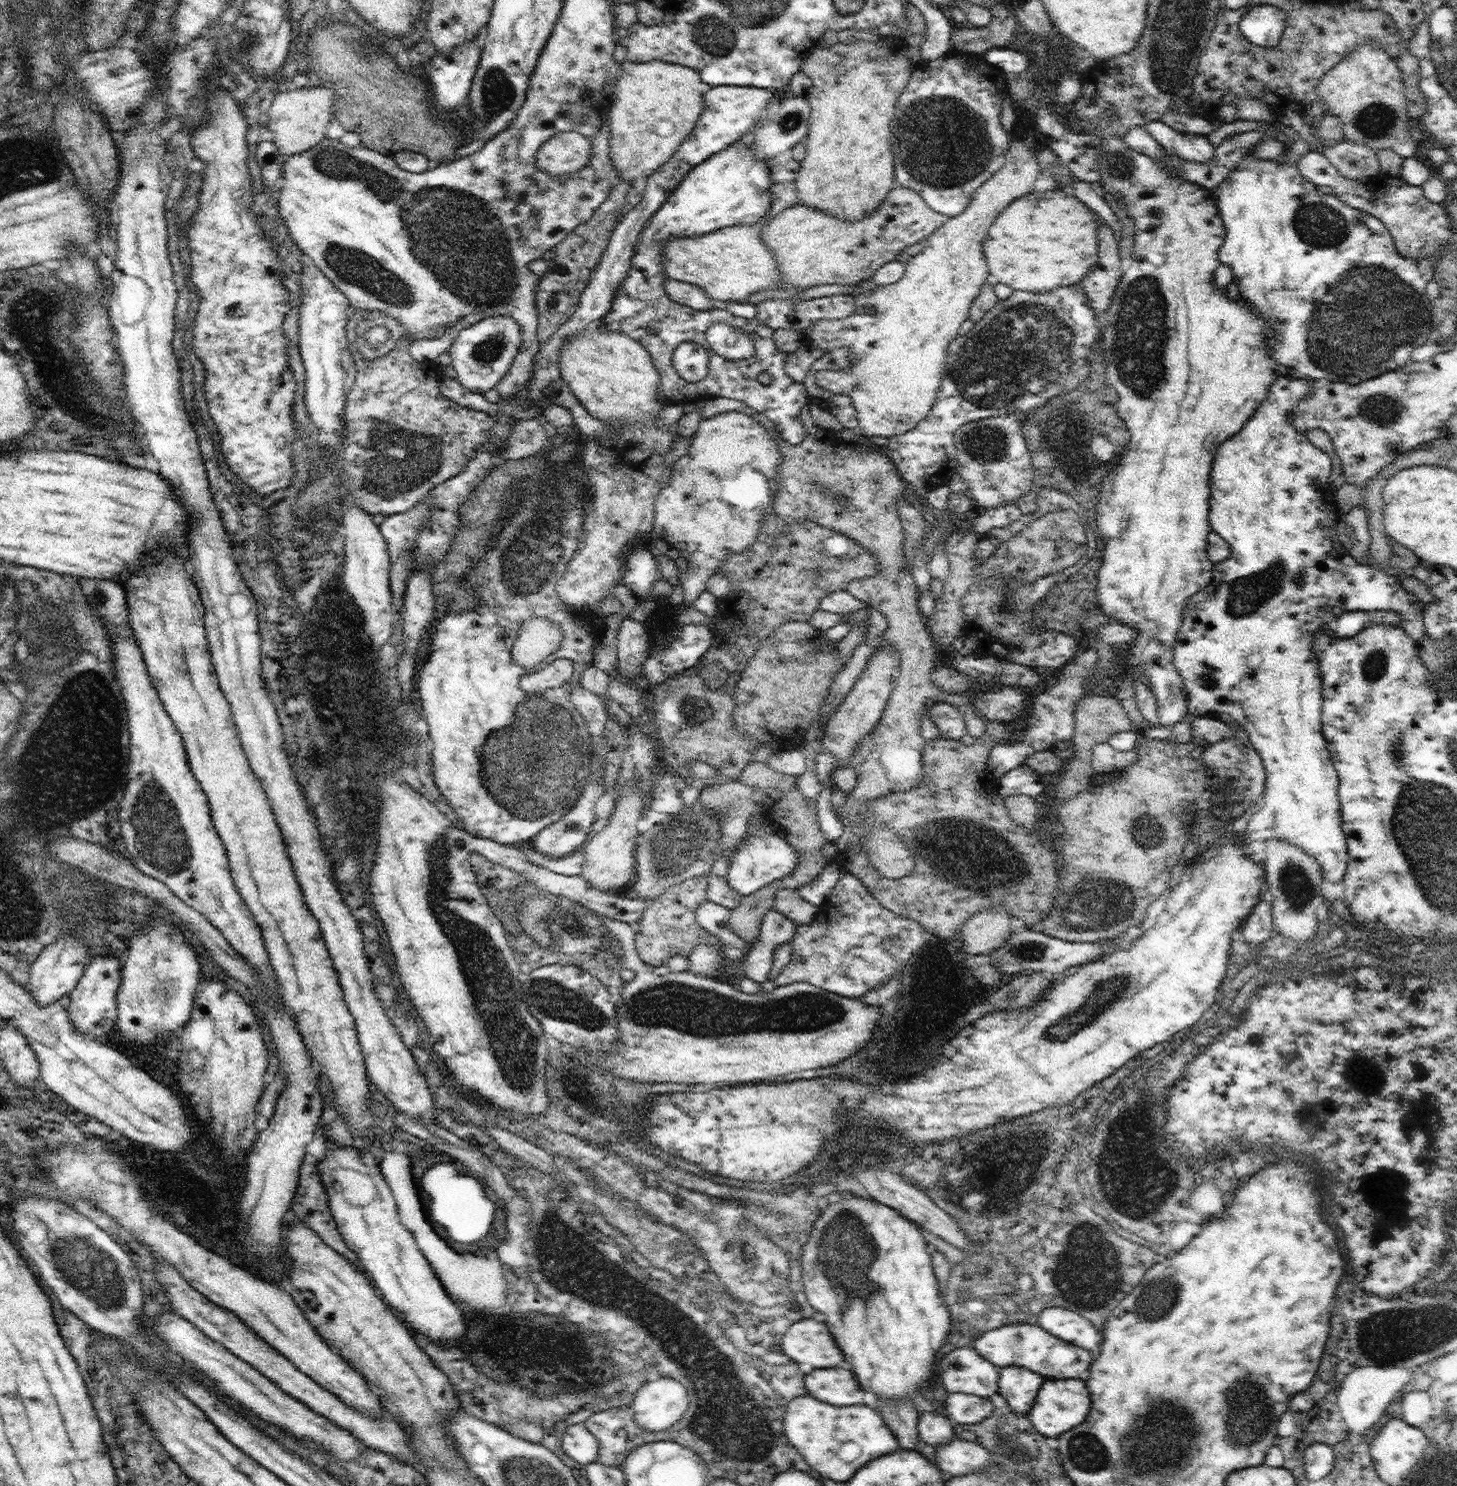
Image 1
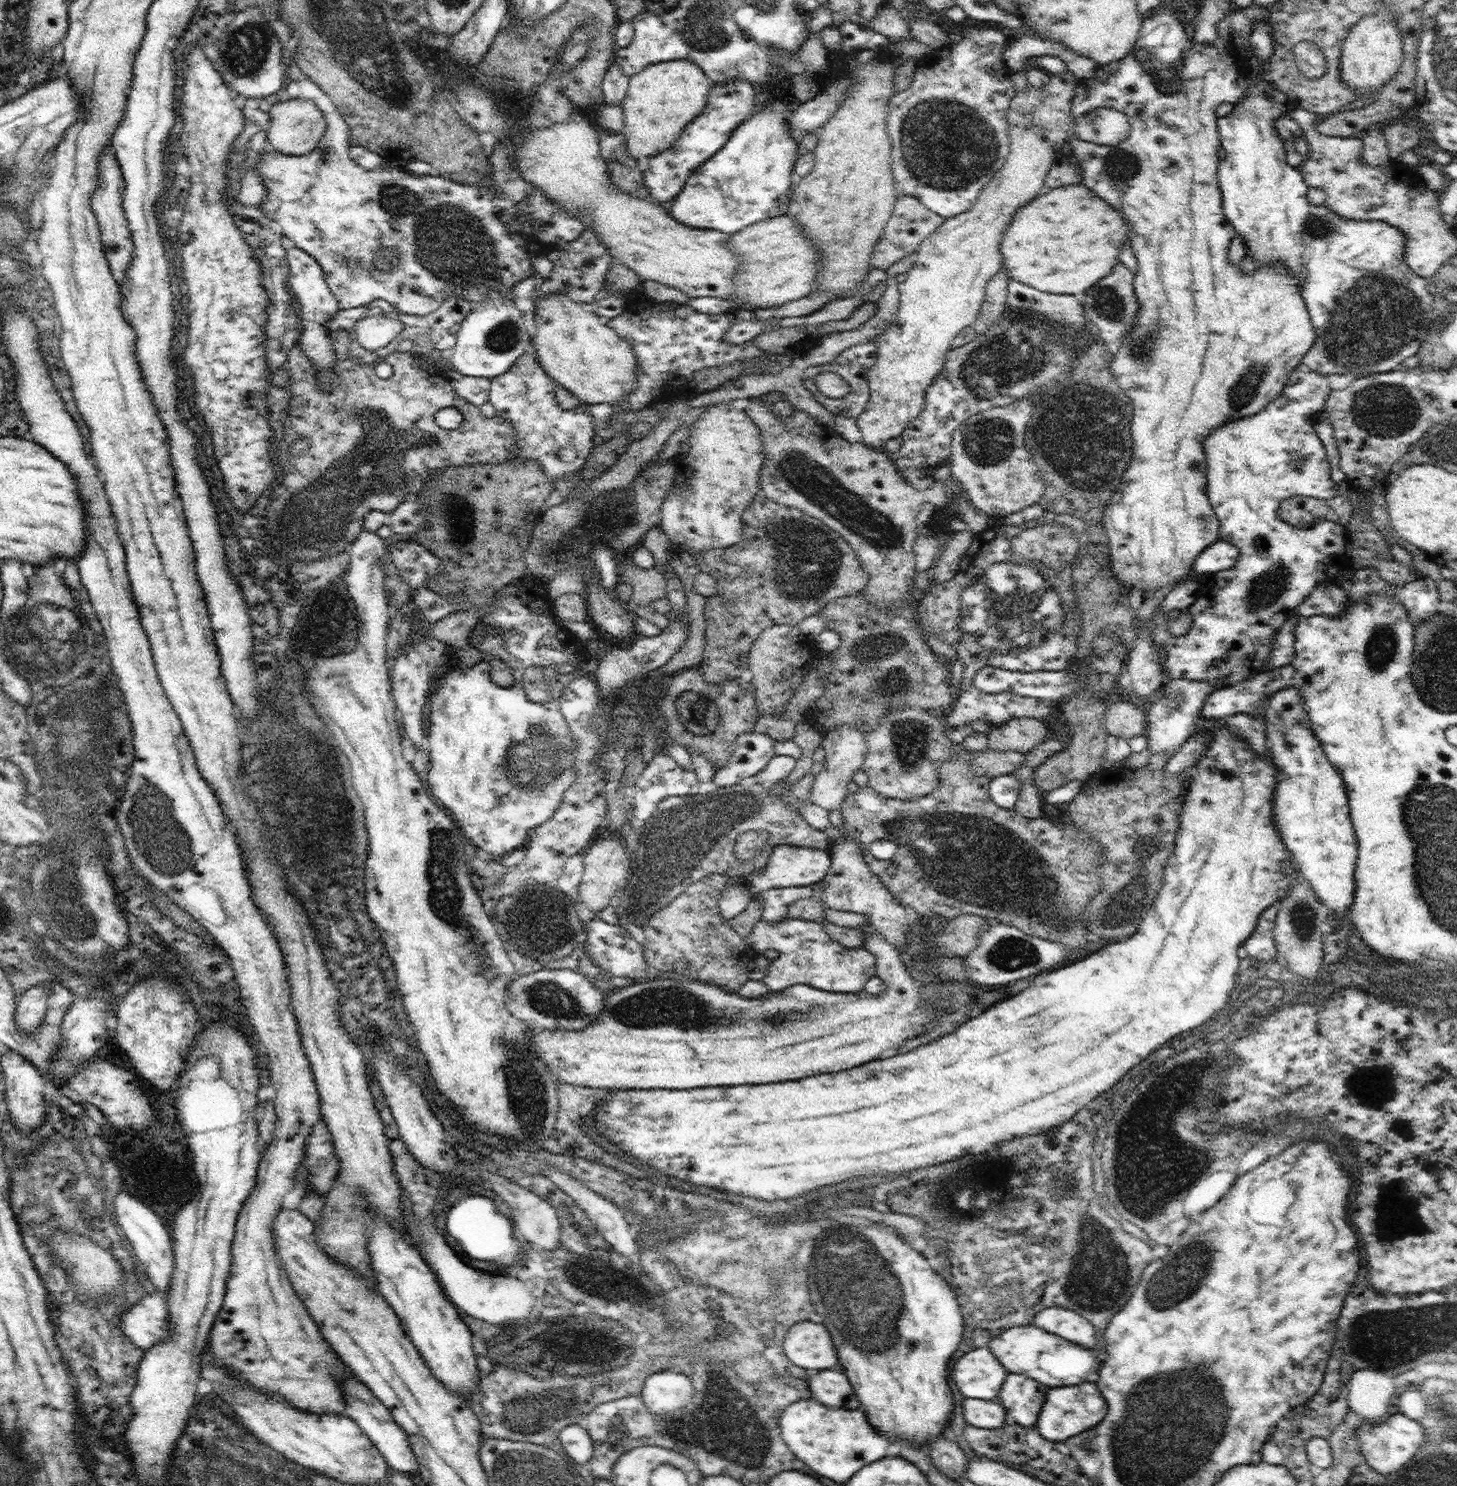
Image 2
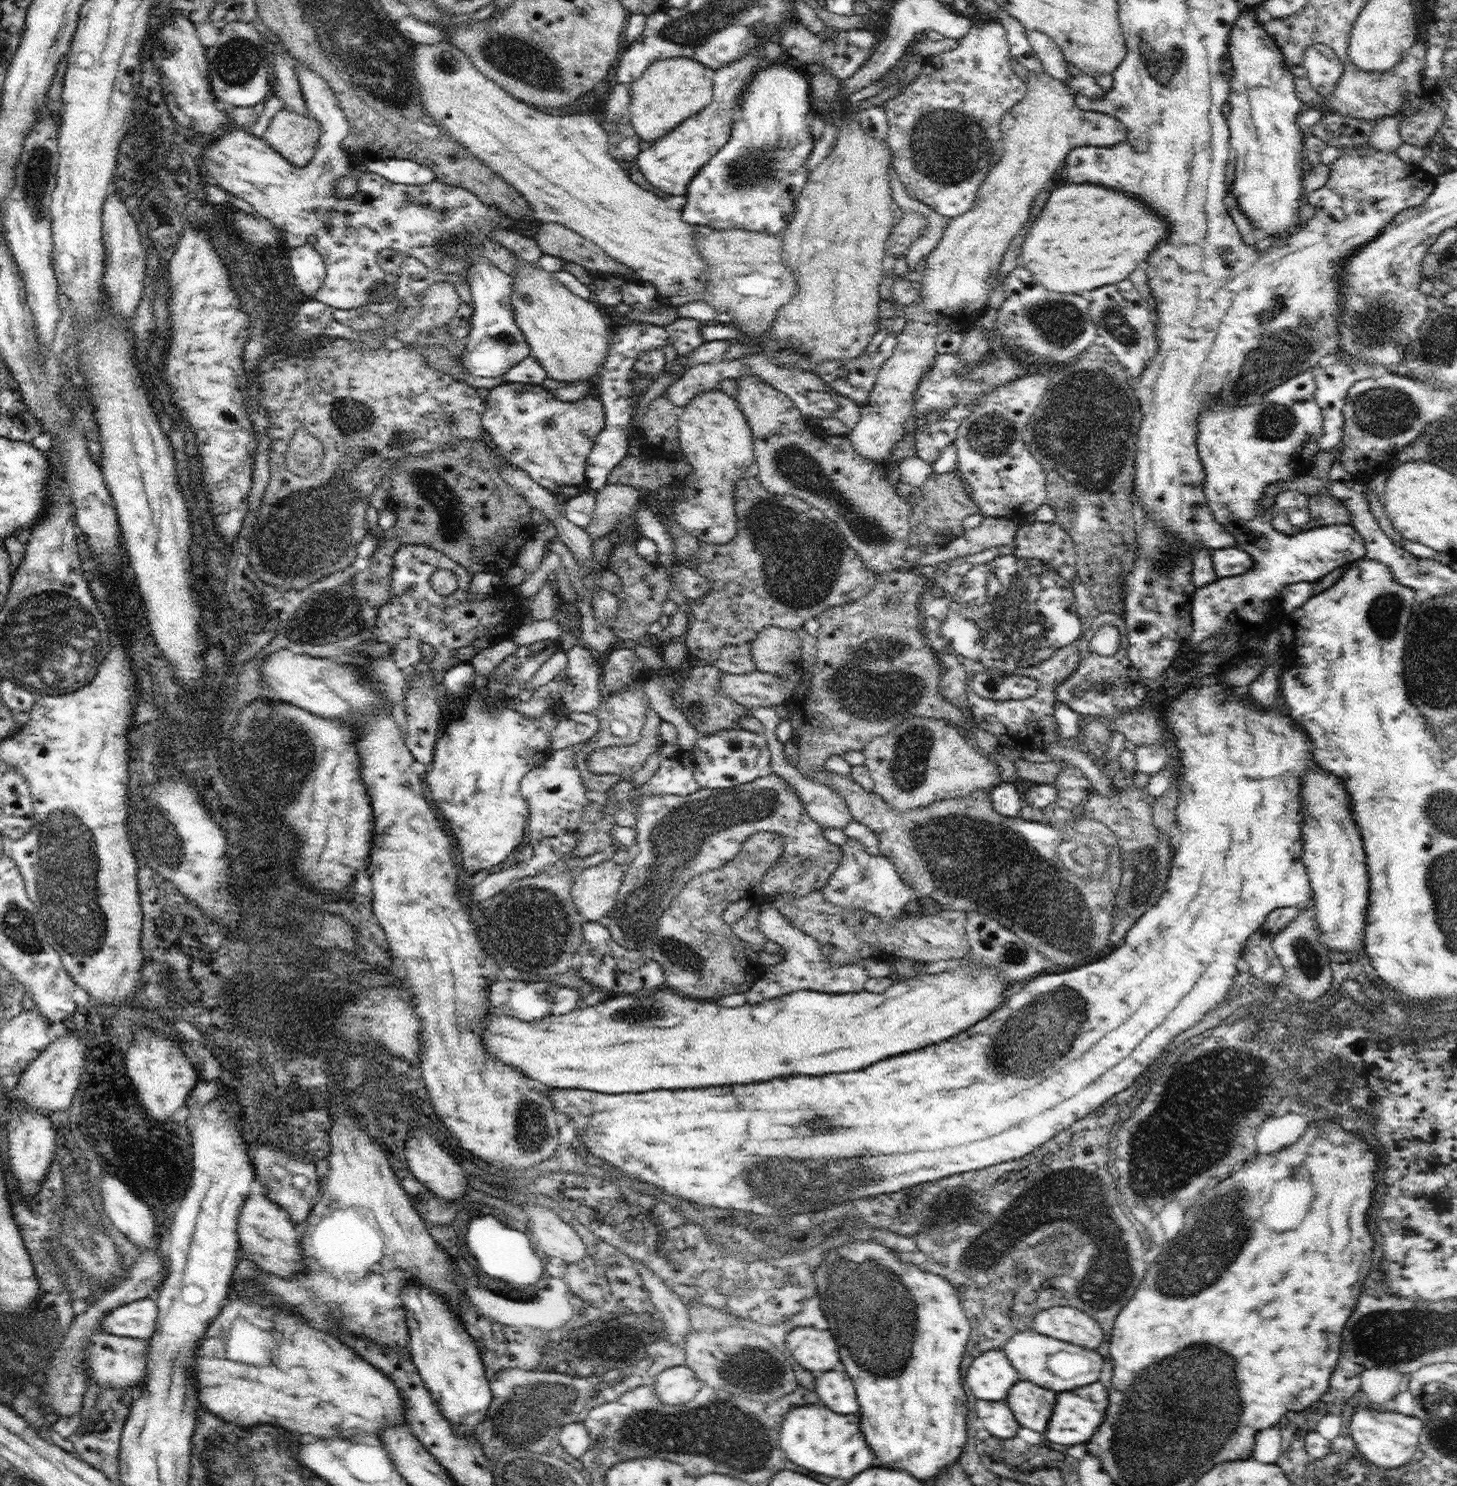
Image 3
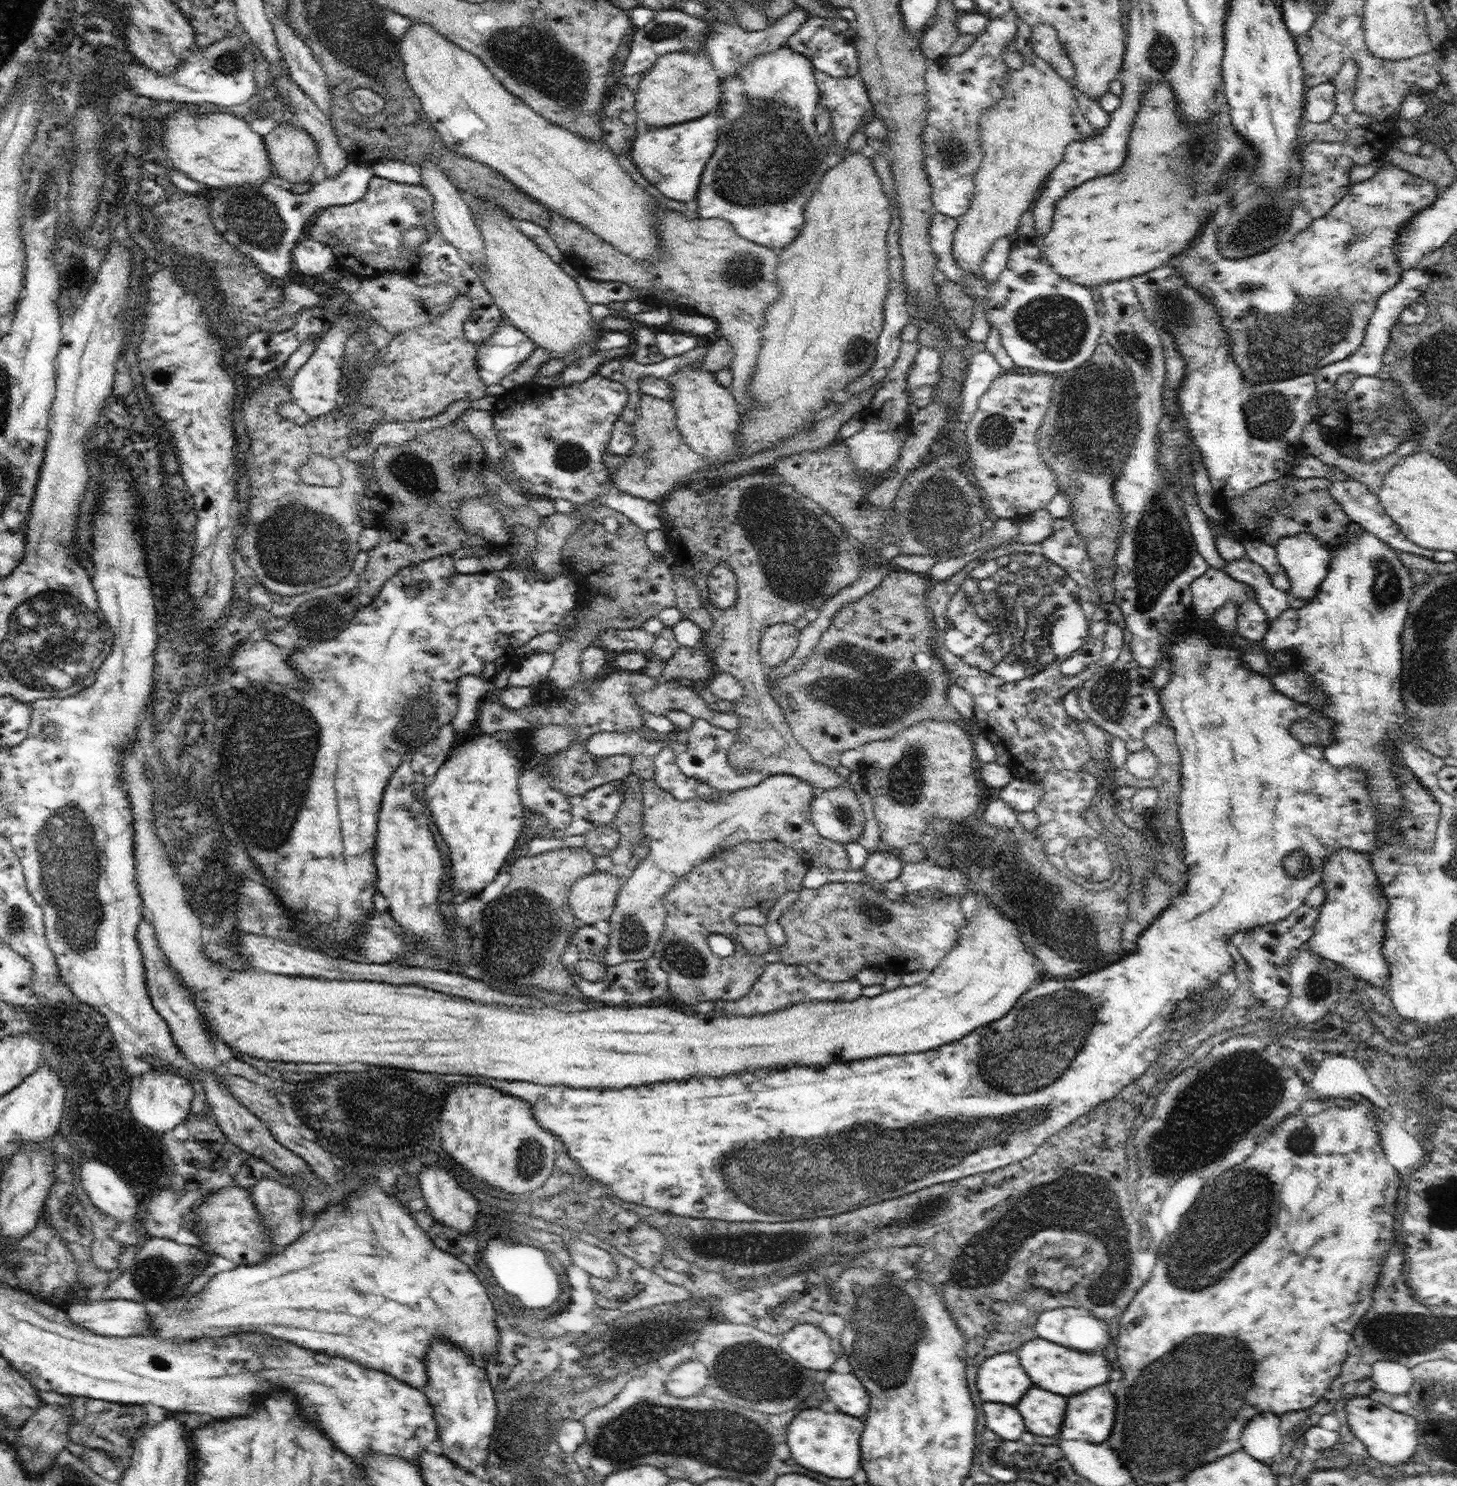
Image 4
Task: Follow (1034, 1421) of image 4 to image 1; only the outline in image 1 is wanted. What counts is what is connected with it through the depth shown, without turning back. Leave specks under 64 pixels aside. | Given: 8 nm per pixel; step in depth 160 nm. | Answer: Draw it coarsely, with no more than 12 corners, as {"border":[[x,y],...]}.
{"border":[[1016,1365],[1000,1368],[999,1393],[1027,1414],[1045,1378]]}

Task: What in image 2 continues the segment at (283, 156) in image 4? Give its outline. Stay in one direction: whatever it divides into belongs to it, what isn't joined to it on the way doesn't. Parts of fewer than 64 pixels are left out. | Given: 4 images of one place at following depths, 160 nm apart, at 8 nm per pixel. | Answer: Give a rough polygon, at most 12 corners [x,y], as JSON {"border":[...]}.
{"border":[[300,96],[277,102],[266,151],[302,156],[326,132],[323,112]]}

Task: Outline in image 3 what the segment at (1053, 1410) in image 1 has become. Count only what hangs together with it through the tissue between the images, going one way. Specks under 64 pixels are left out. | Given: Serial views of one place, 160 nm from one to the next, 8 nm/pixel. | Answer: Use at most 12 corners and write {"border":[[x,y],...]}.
{"border":[[1100,1382],[1056,1396],[1048,1444],[1088,1442],[1102,1424]]}

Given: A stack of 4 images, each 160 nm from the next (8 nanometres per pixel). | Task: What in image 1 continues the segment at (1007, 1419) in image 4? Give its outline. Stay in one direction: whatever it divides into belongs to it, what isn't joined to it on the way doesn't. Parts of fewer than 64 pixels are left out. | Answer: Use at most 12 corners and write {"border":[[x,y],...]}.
{"border":[[949,1393],[943,1413],[978,1424],[994,1411],[986,1397]]}

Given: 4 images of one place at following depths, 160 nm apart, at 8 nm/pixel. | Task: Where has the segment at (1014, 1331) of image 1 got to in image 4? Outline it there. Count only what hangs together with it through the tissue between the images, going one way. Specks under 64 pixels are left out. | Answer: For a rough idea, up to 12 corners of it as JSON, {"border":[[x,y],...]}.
{"border":[[1024,1343],[1020,1362],[1036,1386],[1072,1396],[1108,1382],[1105,1356]]}

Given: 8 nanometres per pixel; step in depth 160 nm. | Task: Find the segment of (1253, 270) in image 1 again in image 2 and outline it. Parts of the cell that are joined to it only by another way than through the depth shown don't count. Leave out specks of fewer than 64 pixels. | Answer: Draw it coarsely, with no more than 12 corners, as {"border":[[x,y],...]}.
{"border":[[1249,37],[1217,120],[1223,211],[1260,267],[1301,282],[1308,370],[1400,368],[1433,317],[1405,234],[1312,205]]}

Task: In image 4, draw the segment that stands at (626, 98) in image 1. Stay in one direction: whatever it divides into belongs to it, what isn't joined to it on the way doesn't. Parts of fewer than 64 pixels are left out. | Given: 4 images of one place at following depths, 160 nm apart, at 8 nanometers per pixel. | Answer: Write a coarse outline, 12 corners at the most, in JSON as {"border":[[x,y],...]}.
{"border":[[706,52],[663,54],[635,91],[650,128],[720,106]]}

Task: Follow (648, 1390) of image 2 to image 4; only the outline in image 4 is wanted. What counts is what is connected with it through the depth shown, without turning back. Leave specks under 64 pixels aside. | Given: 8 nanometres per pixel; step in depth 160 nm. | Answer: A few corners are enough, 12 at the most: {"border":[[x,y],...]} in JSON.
{"border":[[690,1360],[665,1378],[665,1387],[678,1398],[701,1392],[708,1368]]}

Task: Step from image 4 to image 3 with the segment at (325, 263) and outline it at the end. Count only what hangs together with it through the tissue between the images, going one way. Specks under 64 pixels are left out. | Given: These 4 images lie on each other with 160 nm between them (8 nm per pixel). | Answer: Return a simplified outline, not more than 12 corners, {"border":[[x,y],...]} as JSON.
{"border":[[308,243],[289,259],[296,286],[314,299],[327,278],[322,256]]}

